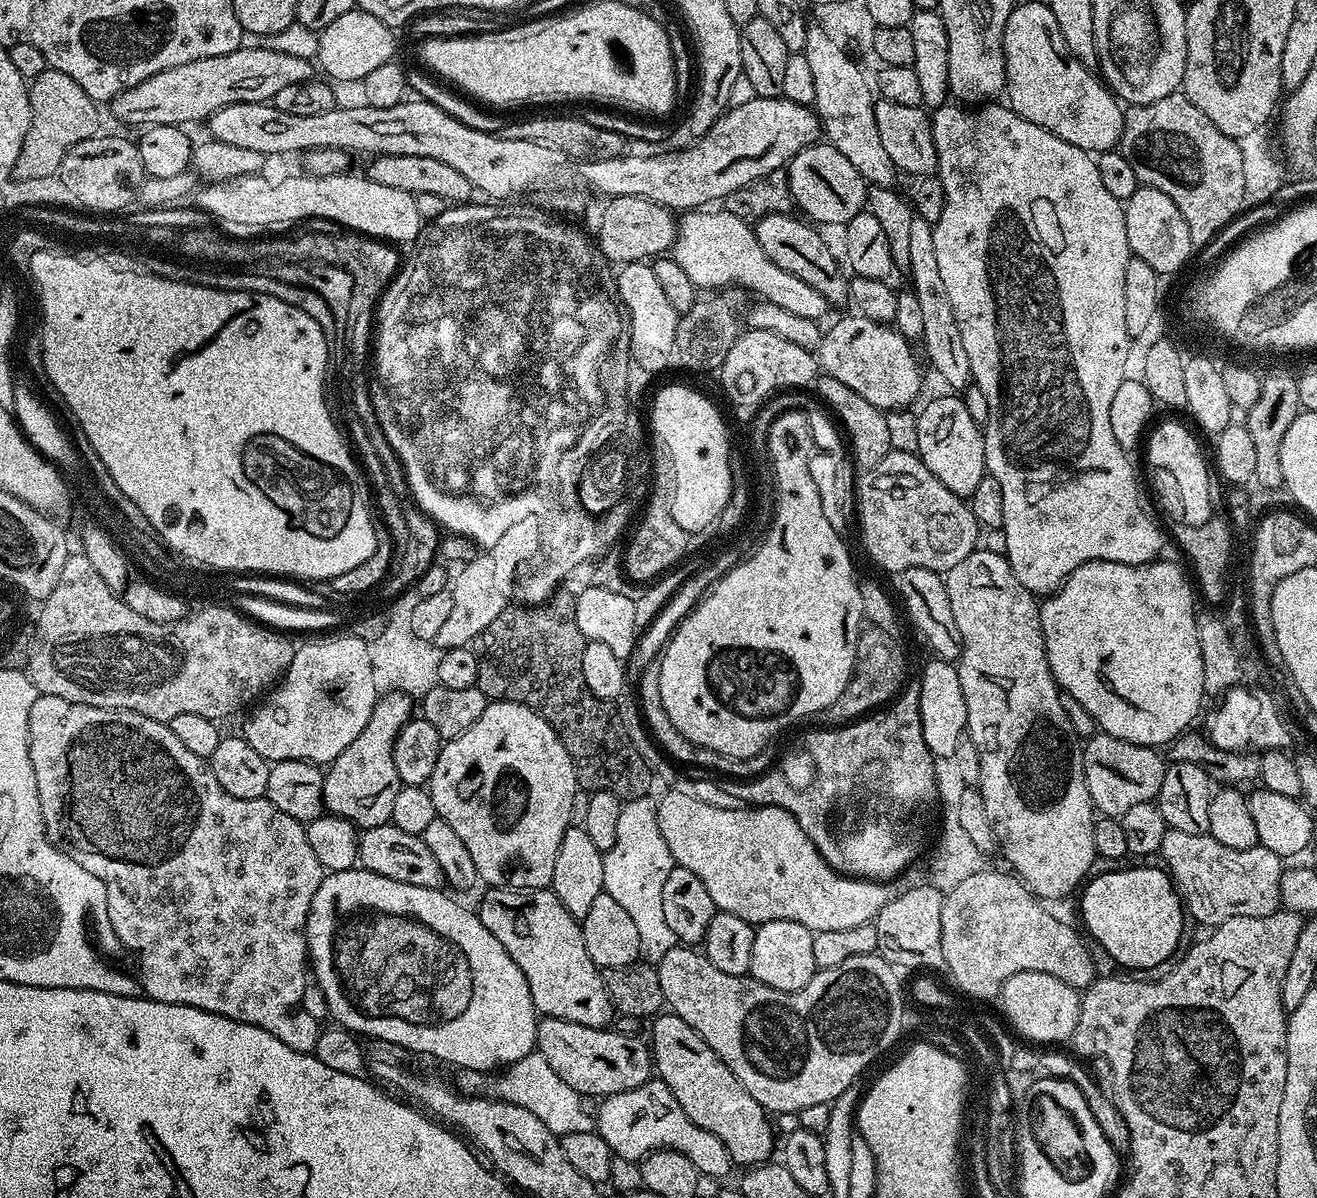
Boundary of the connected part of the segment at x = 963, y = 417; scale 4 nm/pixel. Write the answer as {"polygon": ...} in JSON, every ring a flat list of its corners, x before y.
{"polygon":[[959,395,936,396,916,416,918,446,916,452,920,460,950,490,959,496,970,498,978,482,986,475,984,467,984,434,981,425,970,418,970,410]]}

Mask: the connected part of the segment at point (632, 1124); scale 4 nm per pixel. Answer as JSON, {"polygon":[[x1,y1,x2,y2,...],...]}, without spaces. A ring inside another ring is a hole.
{"polygon":[[651,1078,632,1090,625,1090,613,1096,603,1097,599,1101,600,1109,594,1112,594,1128,600,1137,610,1146,613,1156,641,1161,650,1152,660,1148,669,1148,675,1152,686,1154,690,1162,699,1170,701,1177,724,1176,734,1168,726,1146,722,1140,710,1130,702,1130,702,1126,694,1126,690,1118,686,1118,686,1110,678,1106,678,1098,659,1078]]}

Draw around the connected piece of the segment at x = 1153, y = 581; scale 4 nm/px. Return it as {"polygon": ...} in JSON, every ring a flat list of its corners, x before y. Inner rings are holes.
{"polygon":[[1157,558,1150,564,1123,564,1122,562,1106,562,1105,560,1095,560,1086,562,1074,570,1064,579,1064,584,1057,592,1051,593,1040,604,1040,621,1042,622,1042,634,1044,635,1044,649,1048,665,1052,671,1052,677,1061,692,1068,692,1074,702,1079,702,1086,709,1086,714,1094,718,1097,729,1114,738,1122,738,1126,742,1141,744,1147,748,1156,748,1164,744,1171,745,1176,737,1183,732,1189,731,1193,727,1192,719,1196,715,1199,717,1200,703,1206,700,1204,690,1204,671,1202,670,1202,650,1198,646,1198,630,1196,629,1196,613,1198,605,1192,597,1194,584,1191,579,1176,564,1171,564,1165,558]]}

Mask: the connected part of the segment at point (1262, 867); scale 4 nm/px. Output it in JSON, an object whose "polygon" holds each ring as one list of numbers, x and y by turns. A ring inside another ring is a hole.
{"polygon":[[1169,828,1158,853,1163,867,1182,897,1187,915,1200,924,1215,926,1235,916,1262,918,1281,907,1280,879,1285,865,1274,850,1262,847,1230,850,1207,834,1182,834]]}

